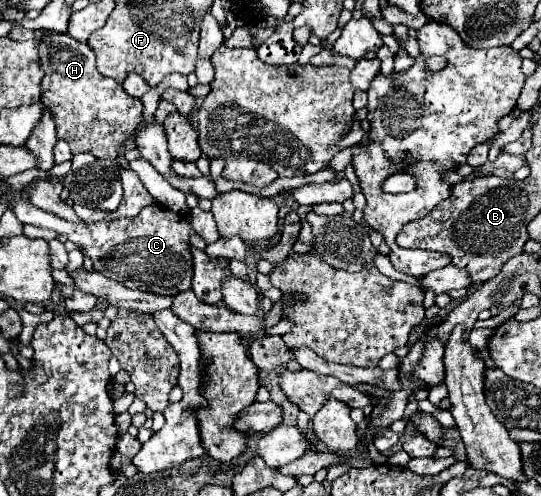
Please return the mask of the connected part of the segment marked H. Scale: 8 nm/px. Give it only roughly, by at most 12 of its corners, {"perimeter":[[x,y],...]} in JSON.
{"perimeter":[[43,31],[41,101],[73,153],[115,159],[141,101]]}

